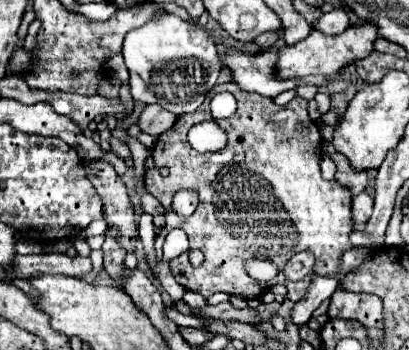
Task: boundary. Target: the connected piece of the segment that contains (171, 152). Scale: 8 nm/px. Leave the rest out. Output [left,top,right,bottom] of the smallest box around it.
[146,83,352,303]

